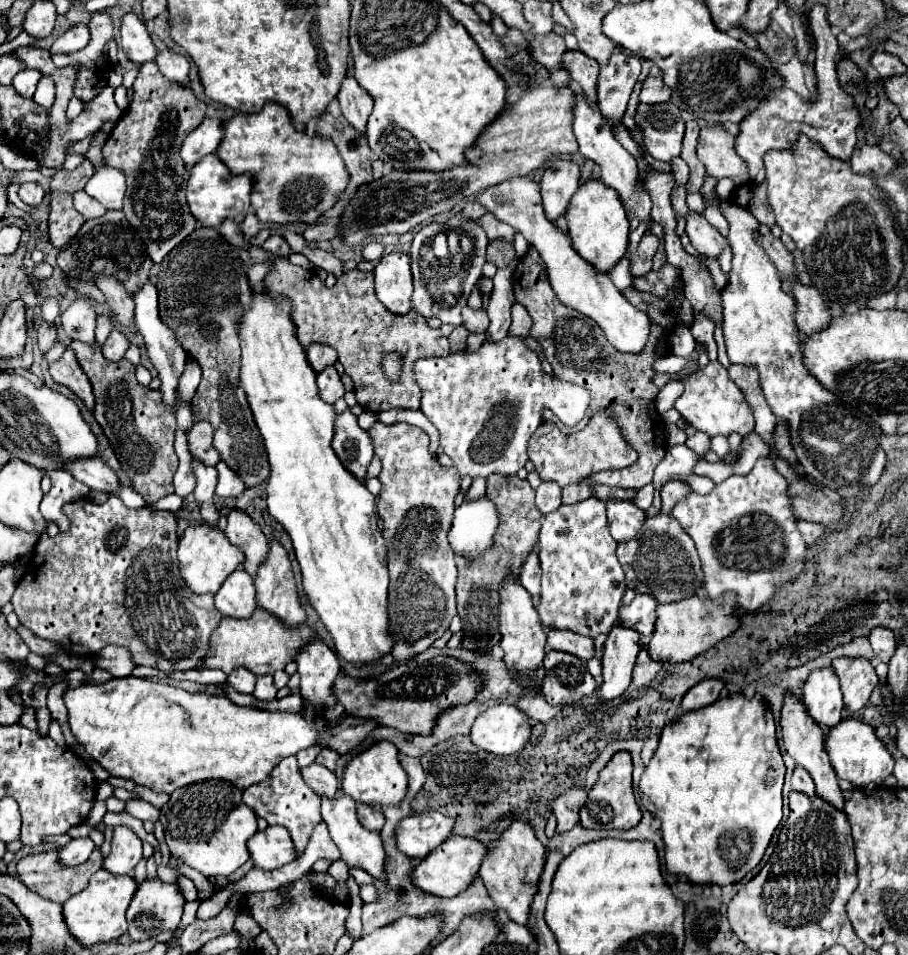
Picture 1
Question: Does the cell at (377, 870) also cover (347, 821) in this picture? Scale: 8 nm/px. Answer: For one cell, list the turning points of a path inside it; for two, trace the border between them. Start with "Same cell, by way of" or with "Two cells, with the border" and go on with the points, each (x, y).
Same cell, by way of (347, 844)

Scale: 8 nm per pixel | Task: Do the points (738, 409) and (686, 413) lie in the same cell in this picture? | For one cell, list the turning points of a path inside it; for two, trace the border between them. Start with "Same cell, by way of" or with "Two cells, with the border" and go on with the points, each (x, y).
Same cell, by way of (712, 407)

